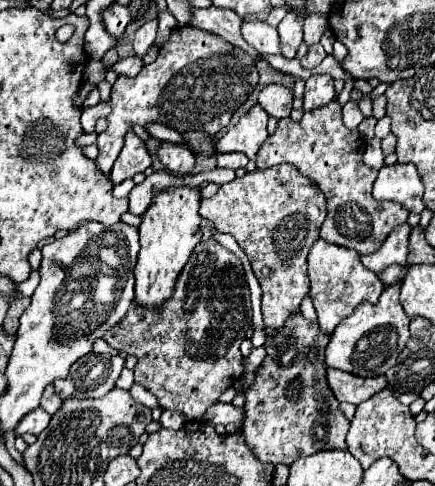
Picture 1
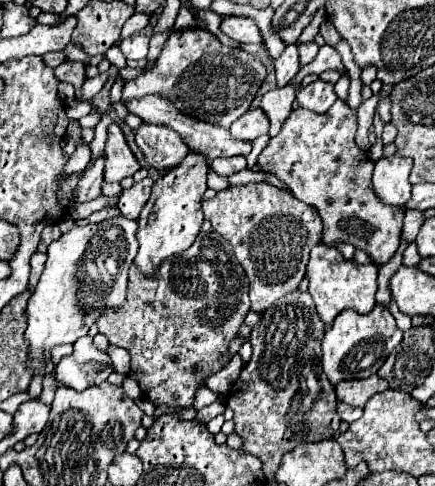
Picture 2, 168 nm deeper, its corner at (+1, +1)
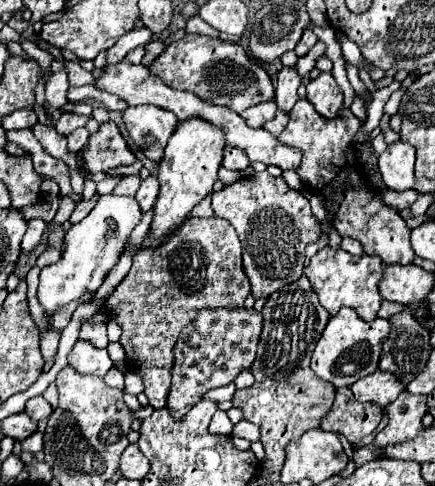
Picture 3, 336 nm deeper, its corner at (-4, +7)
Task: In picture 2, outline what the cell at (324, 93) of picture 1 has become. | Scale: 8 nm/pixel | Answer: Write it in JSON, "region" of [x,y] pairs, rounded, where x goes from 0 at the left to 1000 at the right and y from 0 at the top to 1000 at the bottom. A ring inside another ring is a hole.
{"region":[[[726,165],[708,177],[699,177],[694,185],[685,185],[680,193],[680,210],[694,218],[694,222],[708,222],[717,230],[749,230],[772,206],[772,189],[768,189],[768,173],[759,169],[745,169],[745,165]]]}

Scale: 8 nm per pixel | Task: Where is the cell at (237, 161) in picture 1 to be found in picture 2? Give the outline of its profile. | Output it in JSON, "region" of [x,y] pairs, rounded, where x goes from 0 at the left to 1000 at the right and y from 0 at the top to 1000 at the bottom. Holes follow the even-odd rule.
{"region":[[[533,321],[533,325],[497,325],[483,333],[483,346],[506,358],[506,362],[529,362],[556,346],[566,346],[566,325],[561,321]]]}

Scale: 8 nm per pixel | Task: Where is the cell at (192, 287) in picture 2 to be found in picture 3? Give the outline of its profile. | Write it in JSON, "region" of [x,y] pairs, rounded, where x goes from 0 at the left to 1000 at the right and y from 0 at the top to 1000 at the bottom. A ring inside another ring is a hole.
{"region":[[[499,444],[434,449],[375,506],[356,514],[324,514],[315,527],[306,527],[306,547],[287,576],[241,621],[241,642],[283,675],[274,704],[287,716],[297,761],[320,770],[333,790],[329,811],[343,819],[343,835],[366,844],[384,827],[384,798],[393,794],[393,724],[402,700],[411,695],[411,679],[448,654],[448,642],[457,642],[457,634],[559,630],[572,601],[577,584],[554,551],[554,502],[545,477],[522,453],[508,453]]]}

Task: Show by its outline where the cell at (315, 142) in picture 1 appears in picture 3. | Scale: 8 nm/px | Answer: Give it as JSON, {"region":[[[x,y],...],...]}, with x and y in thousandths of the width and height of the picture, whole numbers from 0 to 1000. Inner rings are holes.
{"region":[[[687,206],[664,235],[664,255],[641,276],[641,292],[678,300],[697,313],[697,346],[687,346],[683,358],[720,395],[738,395],[747,416],[766,399],[766,379],[793,379],[793,407],[766,449],[766,465],[784,486],[825,494],[834,519],[844,527],[871,527],[880,543],[949,543],[954,523],[940,498],[940,465],[908,428],[885,428],[885,420],[871,412],[871,395],[848,383],[848,370],[830,354],[834,342],[825,337],[807,300],[807,284],[825,263],[830,251],[798,222],[789,222],[770,247],[743,247],[743,239],[724,230],[715,210]]]}

